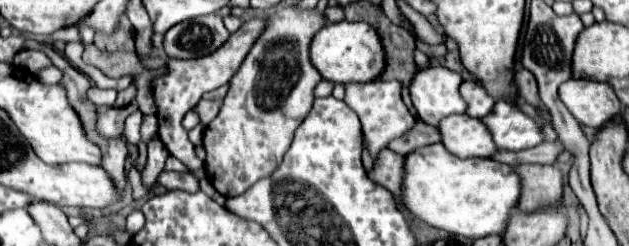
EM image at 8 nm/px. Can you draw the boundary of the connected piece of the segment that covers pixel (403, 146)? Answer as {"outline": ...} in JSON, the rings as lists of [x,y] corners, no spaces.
{"outline":[[[415,122],[415,126],[409,130],[409,134],[405,134],[405,136],[399,136],[397,140],[391,140],[389,142],[389,148],[393,150],[393,152],[397,152],[397,154],[401,154],[401,156],[405,156],[405,154],[409,154],[409,152],[413,152],[413,150],[417,150],[417,148],[421,148],[421,146],[429,146],[429,144],[435,144],[435,142],[439,142],[441,138],[439,138],[439,132],[433,128],[433,126],[429,126],[429,124],[425,124],[425,122]]]}

